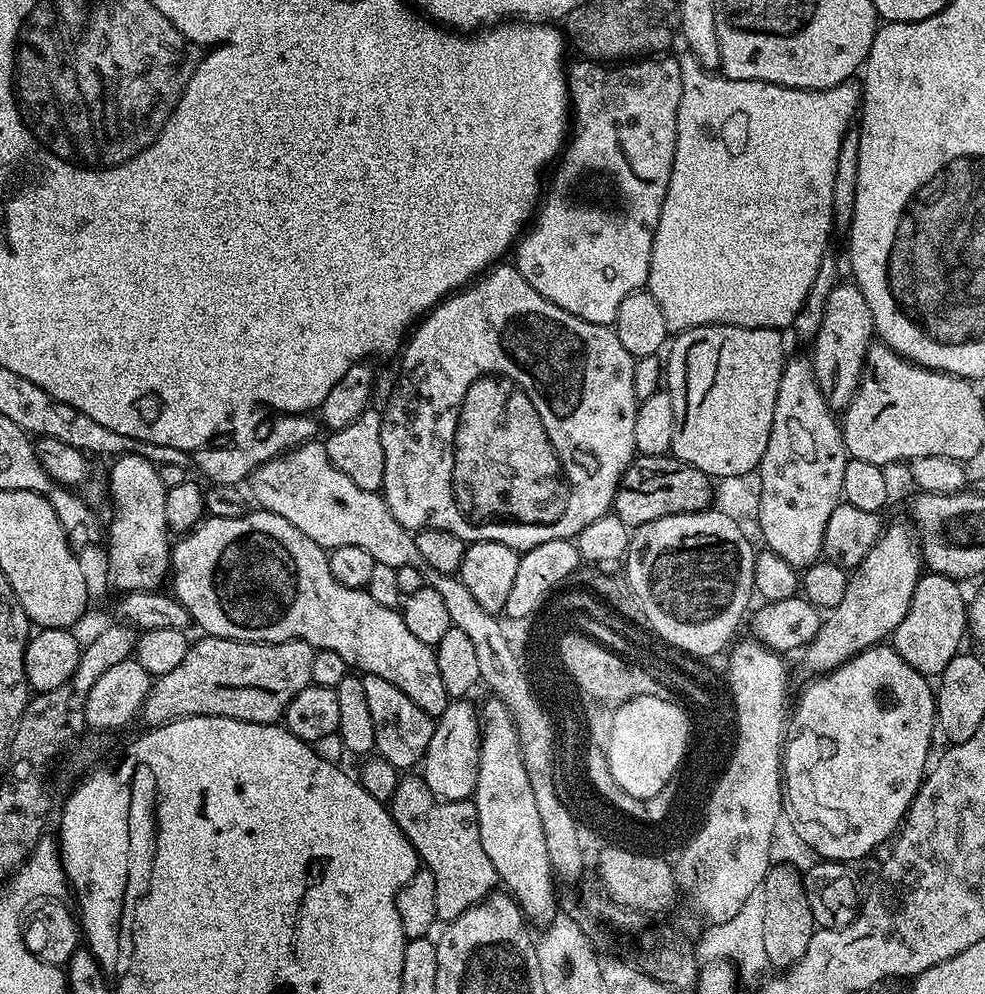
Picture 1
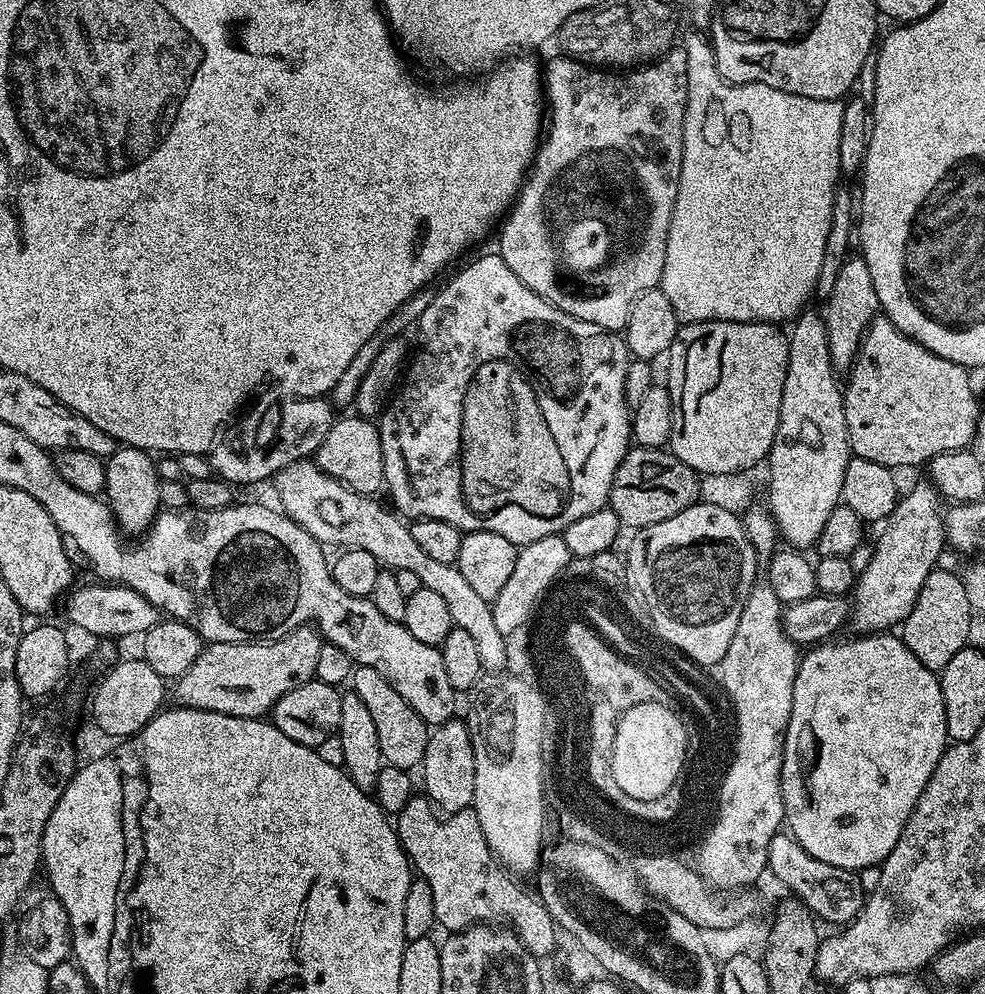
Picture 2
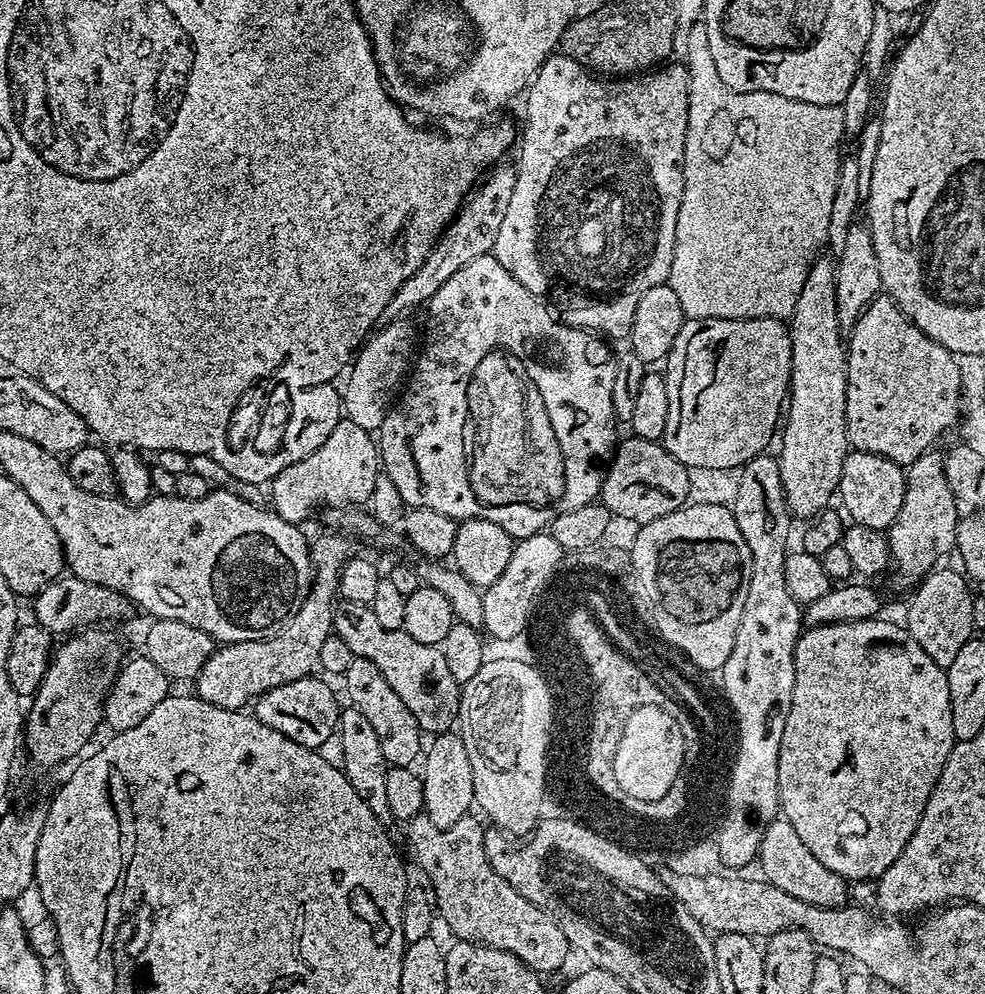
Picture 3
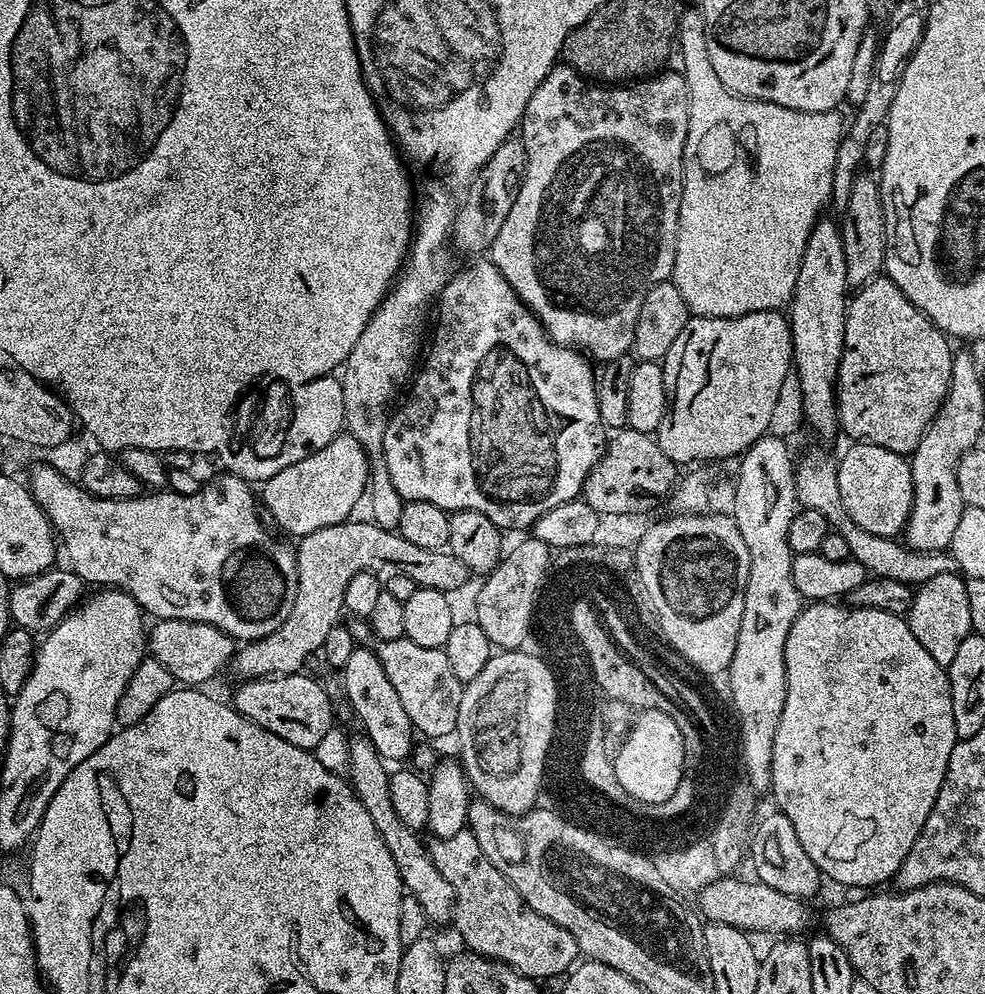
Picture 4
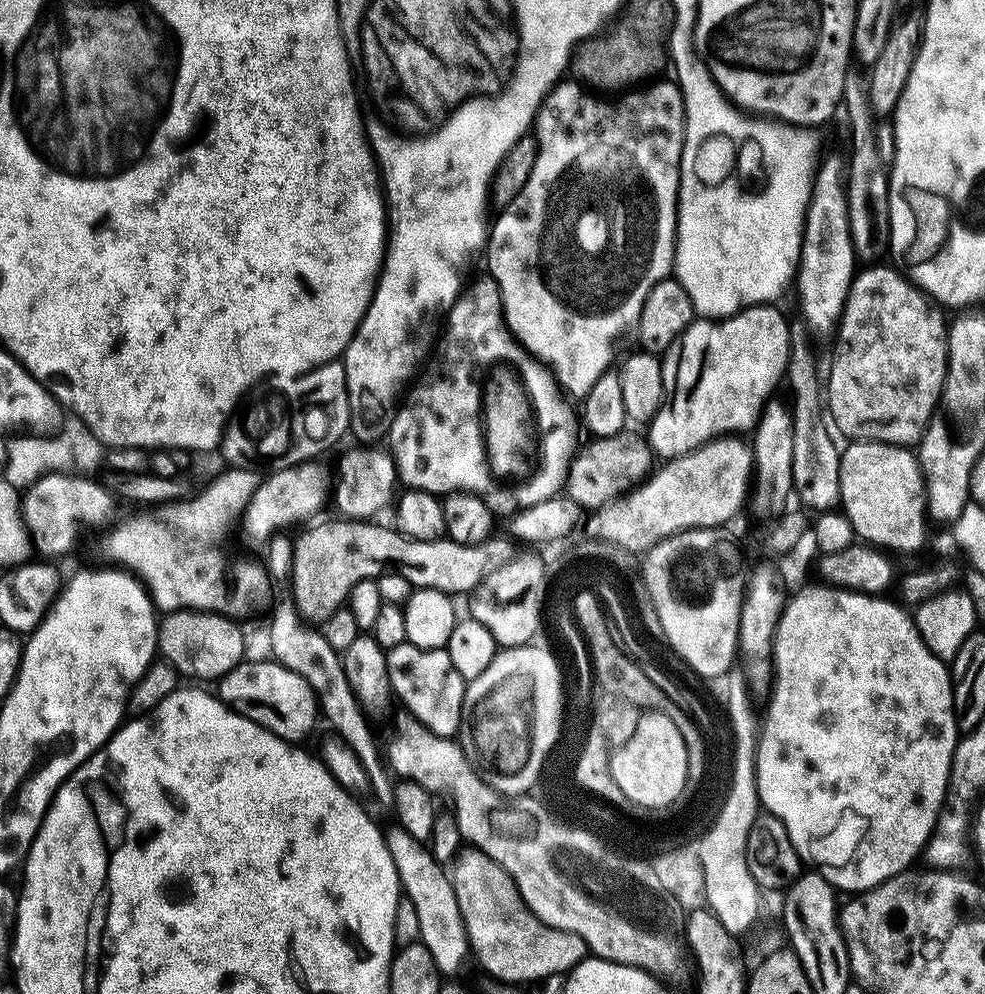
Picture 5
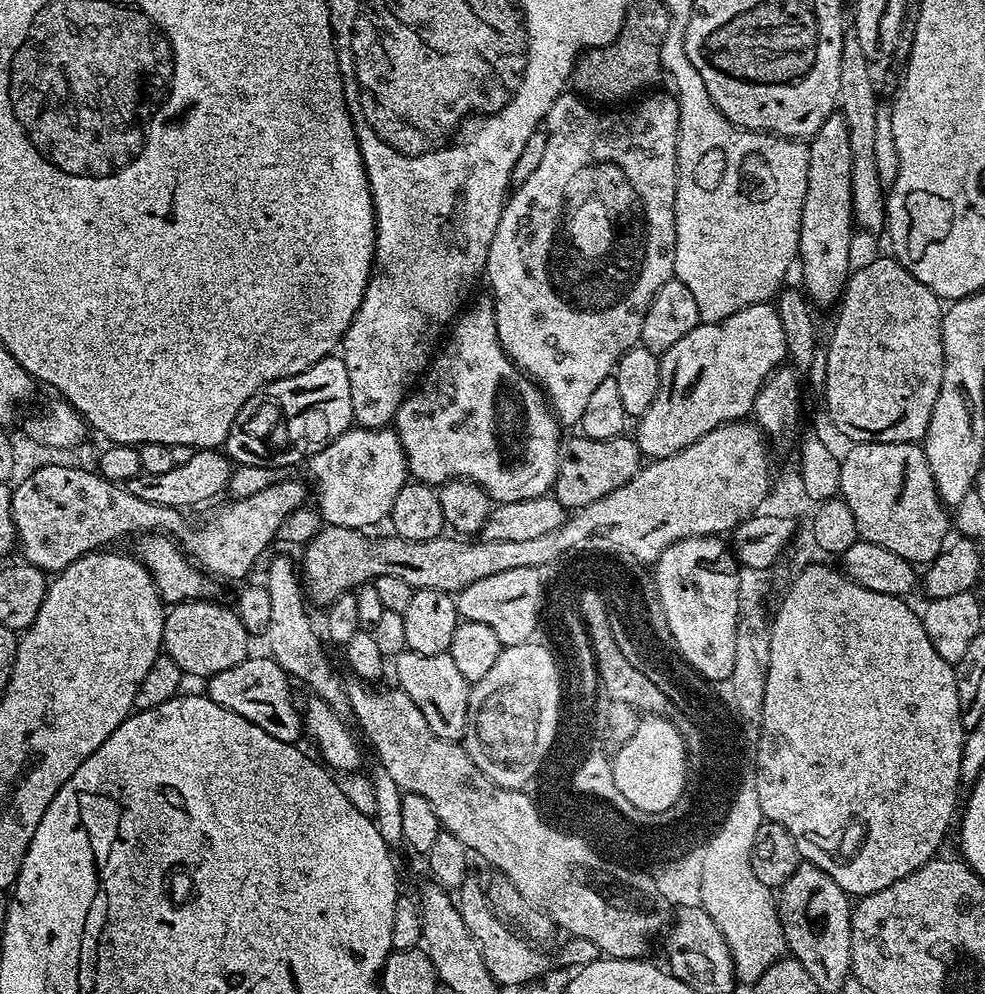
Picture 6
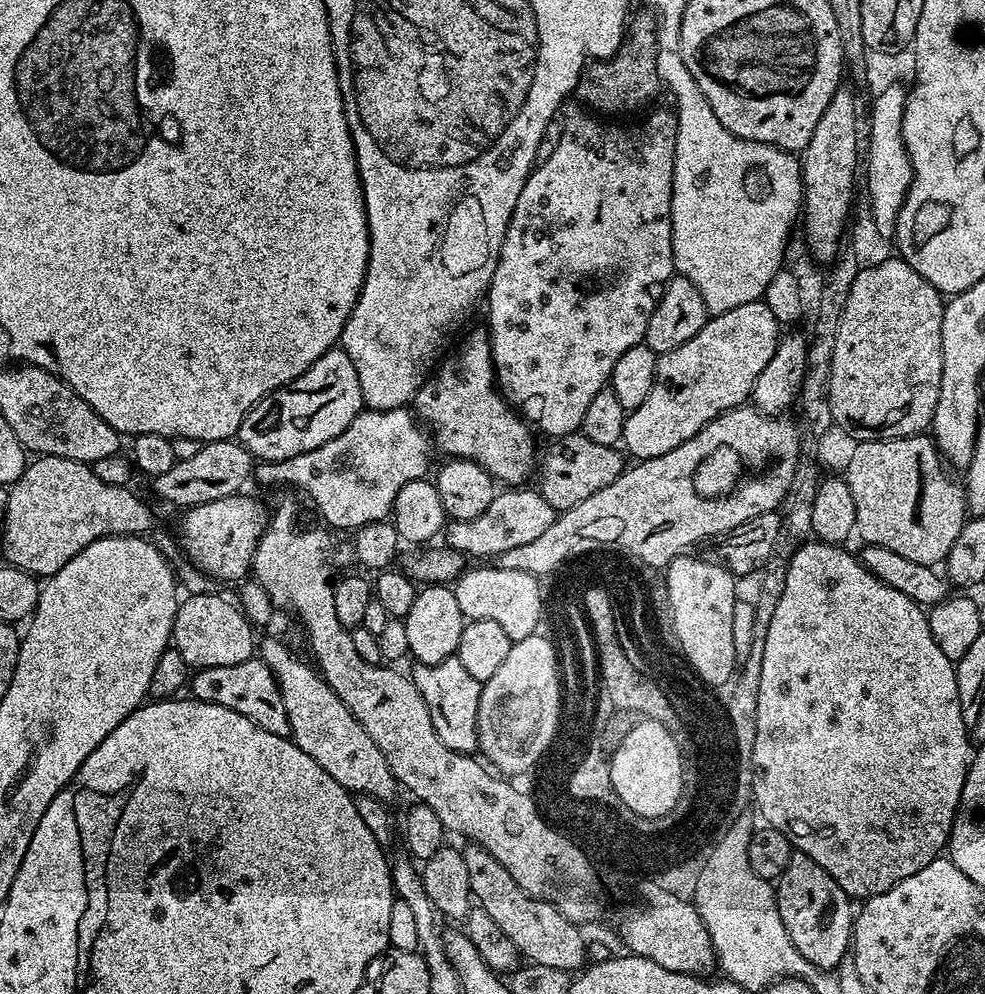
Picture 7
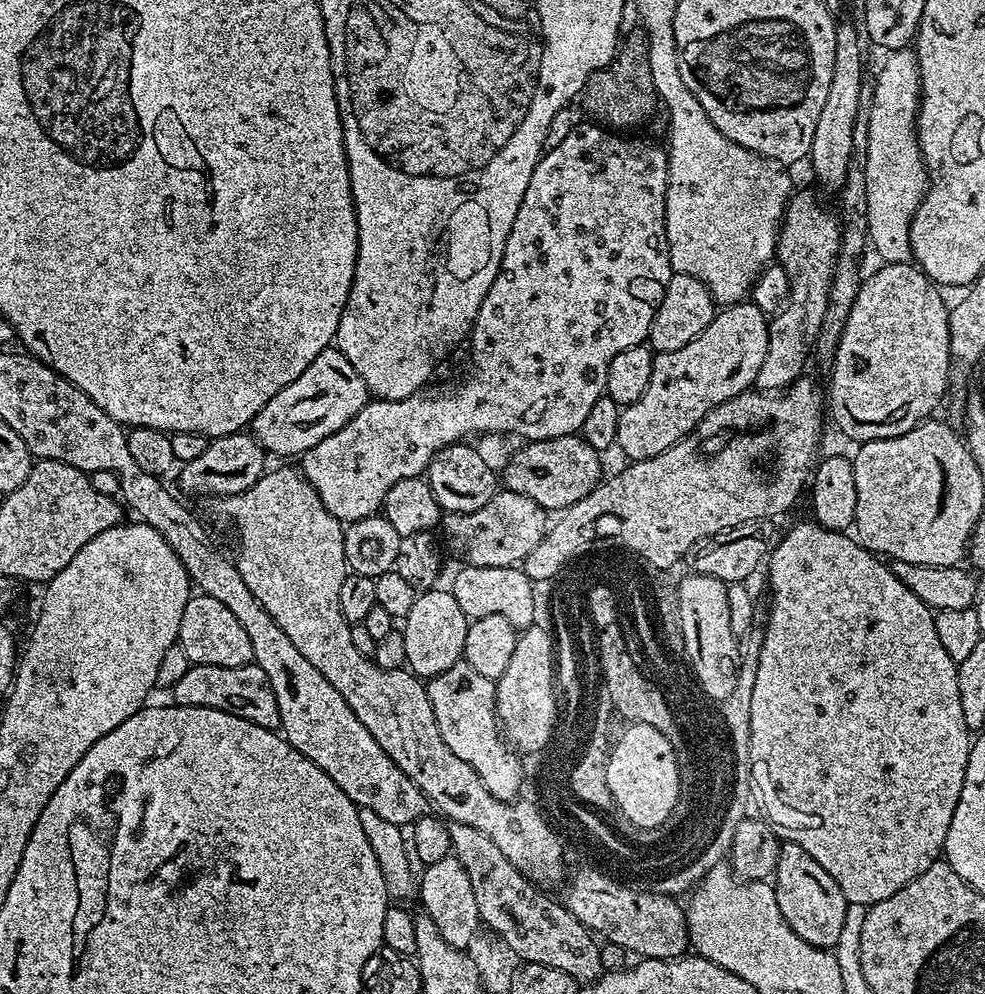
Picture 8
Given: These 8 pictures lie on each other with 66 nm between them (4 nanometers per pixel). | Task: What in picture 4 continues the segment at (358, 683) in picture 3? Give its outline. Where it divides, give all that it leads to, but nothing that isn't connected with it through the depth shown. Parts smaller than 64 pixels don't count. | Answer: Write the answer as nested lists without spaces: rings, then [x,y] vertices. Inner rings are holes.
[[[358,646],[354,654],[350,654],[346,666],[342,669],[344,676],[344,696],[348,699],[348,704],[352,707],[354,715],[360,719],[363,735],[374,742],[374,750],[378,750],[381,760],[393,762],[404,762],[413,755],[414,729],[410,722],[410,714],[406,714],[406,709],[402,706],[394,686],[390,683],[390,678],[386,678],[386,670],[382,670],[382,662],[378,662],[376,652],[368,646]]]

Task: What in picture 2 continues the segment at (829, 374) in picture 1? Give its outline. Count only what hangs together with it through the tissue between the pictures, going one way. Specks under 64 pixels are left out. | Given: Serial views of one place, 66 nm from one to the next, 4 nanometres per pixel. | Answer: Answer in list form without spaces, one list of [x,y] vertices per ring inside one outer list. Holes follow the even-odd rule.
[[[856,254],[845,260],[838,270],[838,278],[834,278],[834,290],[830,290],[825,304],[828,305],[822,308],[822,315],[826,326],[826,342],[830,348],[830,362],[837,370],[851,369],[860,352],[860,343],[864,341],[864,331],[876,319],[880,306],[863,256]]]

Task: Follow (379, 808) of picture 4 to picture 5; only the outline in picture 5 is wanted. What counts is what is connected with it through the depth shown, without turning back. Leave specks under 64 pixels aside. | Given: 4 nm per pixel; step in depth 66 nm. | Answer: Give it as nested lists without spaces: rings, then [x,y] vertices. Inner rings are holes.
[[[392,826],[392,829],[387,829],[384,832],[384,841],[386,850],[390,850],[390,858],[394,858],[394,870],[398,870],[403,895],[410,902],[414,902],[414,911],[418,914],[419,943],[424,944],[426,950],[430,950],[430,954],[442,974],[458,971],[463,966],[464,959],[469,959],[470,949],[466,926],[462,922],[462,910],[458,910],[458,898],[454,894],[451,875],[446,871],[445,865],[437,860],[435,854],[430,851],[429,845],[425,841],[414,838],[414,834],[406,834],[404,828]]]

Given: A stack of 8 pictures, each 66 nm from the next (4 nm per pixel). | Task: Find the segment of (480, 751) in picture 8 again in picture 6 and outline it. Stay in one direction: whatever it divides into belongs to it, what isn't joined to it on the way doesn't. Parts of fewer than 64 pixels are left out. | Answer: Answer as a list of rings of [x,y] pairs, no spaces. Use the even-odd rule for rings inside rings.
[[[411,650],[399,652],[394,658],[396,664],[395,683],[406,694],[410,694],[410,702],[422,710],[422,718],[426,718],[428,728],[434,730],[444,740],[453,742],[459,741],[464,735],[466,718],[468,717],[468,694],[470,685],[466,678],[462,678],[462,673],[458,671],[458,665],[454,663],[454,658],[450,658],[447,652],[442,654],[418,654]]]

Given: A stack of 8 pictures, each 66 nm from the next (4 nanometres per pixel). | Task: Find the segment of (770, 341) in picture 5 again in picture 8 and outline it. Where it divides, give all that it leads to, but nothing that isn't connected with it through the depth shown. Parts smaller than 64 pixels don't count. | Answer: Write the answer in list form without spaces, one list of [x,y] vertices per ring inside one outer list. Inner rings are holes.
[[[730,304],[721,307],[710,326],[706,326],[706,330],[698,334],[698,338],[686,342],[686,346],[673,352],[655,353],[652,357],[650,386],[646,386],[646,394],[642,394],[638,402],[627,405],[620,413],[615,447],[621,448],[632,462],[654,458],[662,454],[662,450],[674,446],[689,432],[693,432],[710,409],[749,391],[756,383],[758,370],[762,370],[762,358],[766,358],[769,323],[769,317],[757,304]]]

